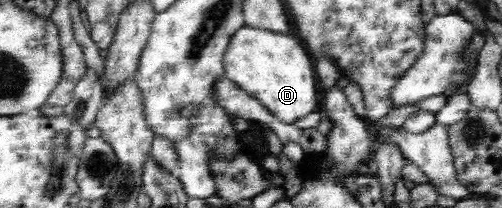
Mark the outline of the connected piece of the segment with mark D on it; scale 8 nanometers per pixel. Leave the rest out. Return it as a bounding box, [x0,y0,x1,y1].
[222,24,321,126]

